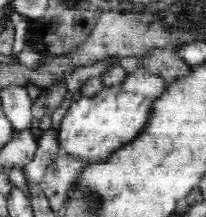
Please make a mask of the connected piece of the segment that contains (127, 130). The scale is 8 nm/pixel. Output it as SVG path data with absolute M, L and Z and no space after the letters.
M142 67L131 72L124 82L104 86L95 95L86 95L71 101L62 112L62 118L53 126L54 142L60 152L64 152L78 161L93 164L108 158L123 143L130 142L134 134L146 122L146 112L150 102L162 92L162 77L150 74Z

